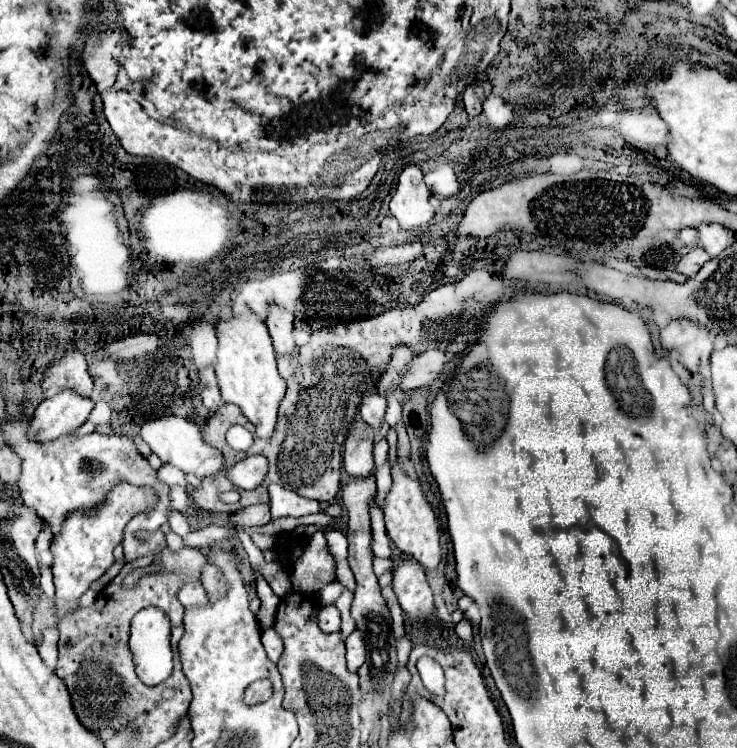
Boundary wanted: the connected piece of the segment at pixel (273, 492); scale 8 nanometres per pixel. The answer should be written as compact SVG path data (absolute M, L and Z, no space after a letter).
M270 484L268 494L270 494L270 514L272 514L272 518L282 518L282 516L296 516L298 518L298 516L320 512L320 506L318 506L316 500L302 498L294 492L280 488L278 484Z

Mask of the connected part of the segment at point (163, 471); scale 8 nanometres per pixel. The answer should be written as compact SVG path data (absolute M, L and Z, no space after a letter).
M164 464L164 466L158 470L158 476L160 476L160 480L164 480L164 482L166 482L166 484L170 484L170 486L180 484L180 486L188 488L188 482L186 482L184 474L182 474L178 468L170 466L170 464Z

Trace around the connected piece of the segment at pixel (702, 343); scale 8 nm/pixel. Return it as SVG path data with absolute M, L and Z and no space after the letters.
M672 320L660 330L660 346L672 354L678 352L676 360L690 372L700 372L712 354L712 336L706 328L690 320Z

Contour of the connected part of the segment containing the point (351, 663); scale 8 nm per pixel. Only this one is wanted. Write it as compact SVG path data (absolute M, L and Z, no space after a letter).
M354 630L348 638L346 638L346 660L348 660L348 670L356 672L362 664L364 664L364 656L366 656L366 648L364 648L364 638L360 630Z

